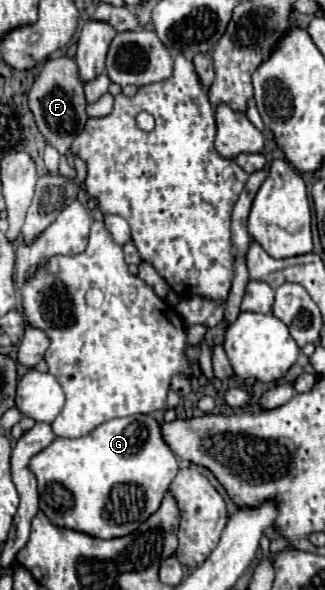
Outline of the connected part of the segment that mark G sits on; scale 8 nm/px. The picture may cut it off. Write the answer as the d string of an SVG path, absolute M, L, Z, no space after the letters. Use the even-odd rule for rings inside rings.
M134 414L130 418L114 418L104 422L86 434L86 438L56 438L48 448L30 460L30 472L38 480L40 510L50 522L60 528L110 540L136 532L138 526L160 508L168 486L178 474L178 460L162 438L160 422L146 414Z

